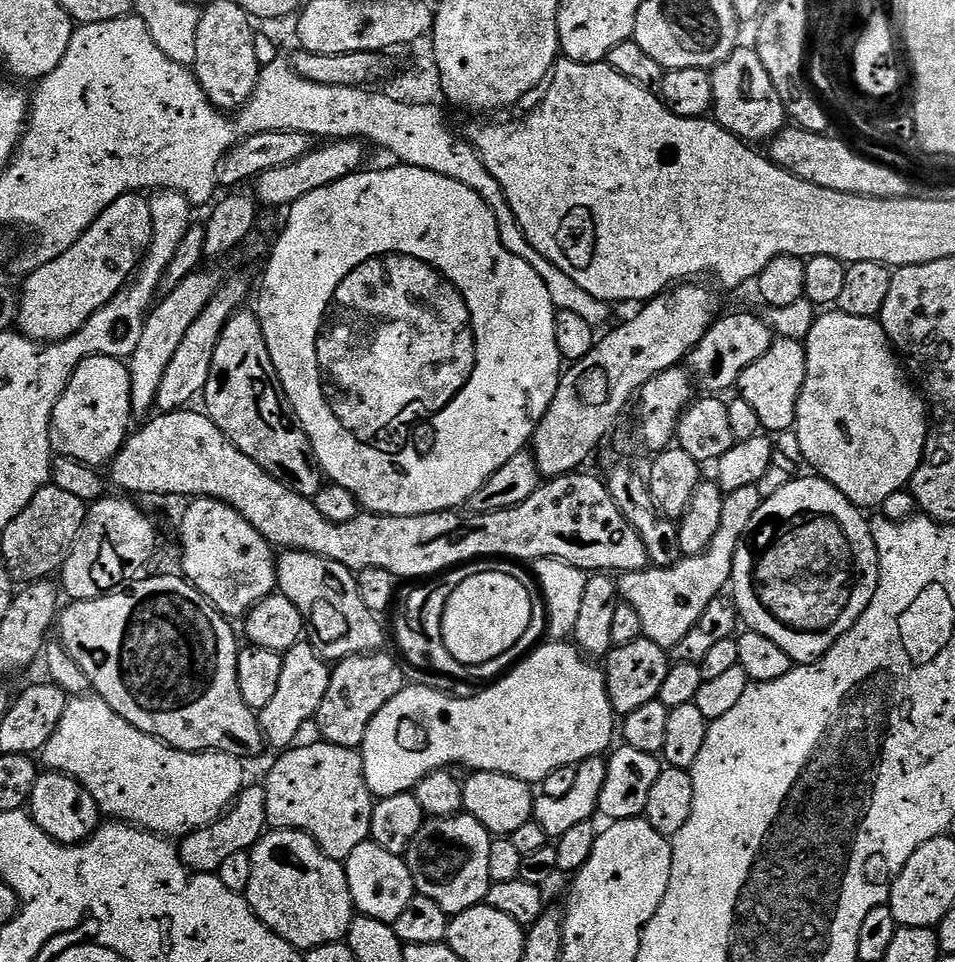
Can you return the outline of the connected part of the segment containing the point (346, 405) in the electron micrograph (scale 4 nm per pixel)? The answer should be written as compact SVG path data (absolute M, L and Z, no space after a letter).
M376 260L343 280L328 309L316 343L324 395L338 422L363 444L375 445L383 432L404 428L416 419L427 421L441 412L464 389L476 365L464 304L428 267L420 268L416 260Z

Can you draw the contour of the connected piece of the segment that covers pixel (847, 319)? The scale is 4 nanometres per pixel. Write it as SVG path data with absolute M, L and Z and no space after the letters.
M839 310L825 311L817 315L804 349L806 382L798 398L794 431L807 467L812 467L809 469L820 479L830 481L857 508L875 509L890 494L905 491L922 462L930 427L926 401L911 379L904 380L905 369L879 319L854 318L854 314Z

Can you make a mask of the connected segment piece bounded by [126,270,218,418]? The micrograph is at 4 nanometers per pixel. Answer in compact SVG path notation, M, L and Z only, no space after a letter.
M197 270L189 274L172 292L163 293L163 296L153 304L142 326L138 346L126 361L130 374L130 402L133 417L148 418L153 415L158 386L162 386L162 374L166 374L166 366L170 366L170 358L174 358L186 330L190 330L198 314L202 314L202 310L206 310L208 303L216 299L217 291L218 283L216 284L215 274Z

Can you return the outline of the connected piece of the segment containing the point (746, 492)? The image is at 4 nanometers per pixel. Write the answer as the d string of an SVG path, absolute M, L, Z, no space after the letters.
M758 486L742 487L725 495L720 526L704 552L683 557L673 568L626 572L619 577L621 601L634 606L639 620L642 621L643 639L652 640L665 650L676 648L682 638L694 629L712 600L729 587L738 542L754 514L758 512L758 506L764 497L763 491L760 491Z

